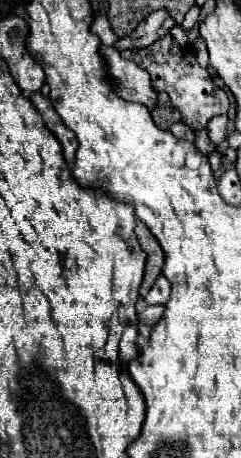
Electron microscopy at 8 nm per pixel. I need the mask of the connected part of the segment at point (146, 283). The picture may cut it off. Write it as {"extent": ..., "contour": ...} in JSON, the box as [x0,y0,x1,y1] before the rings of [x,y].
{"extent":[135,221,163,297],"contour":[[[137,221],[137,227],[135,227],[135,235],[139,237],[139,243],[147,255],[147,265],[145,265],[145,277],[143,277],[143,285],[141,285],[141,297],[147,295],[149,287],[155,283],[155,279],[161,275],[163,271],[163,249],[159,247],[157,239],[151,235],[151,231],[141,223]]]}

